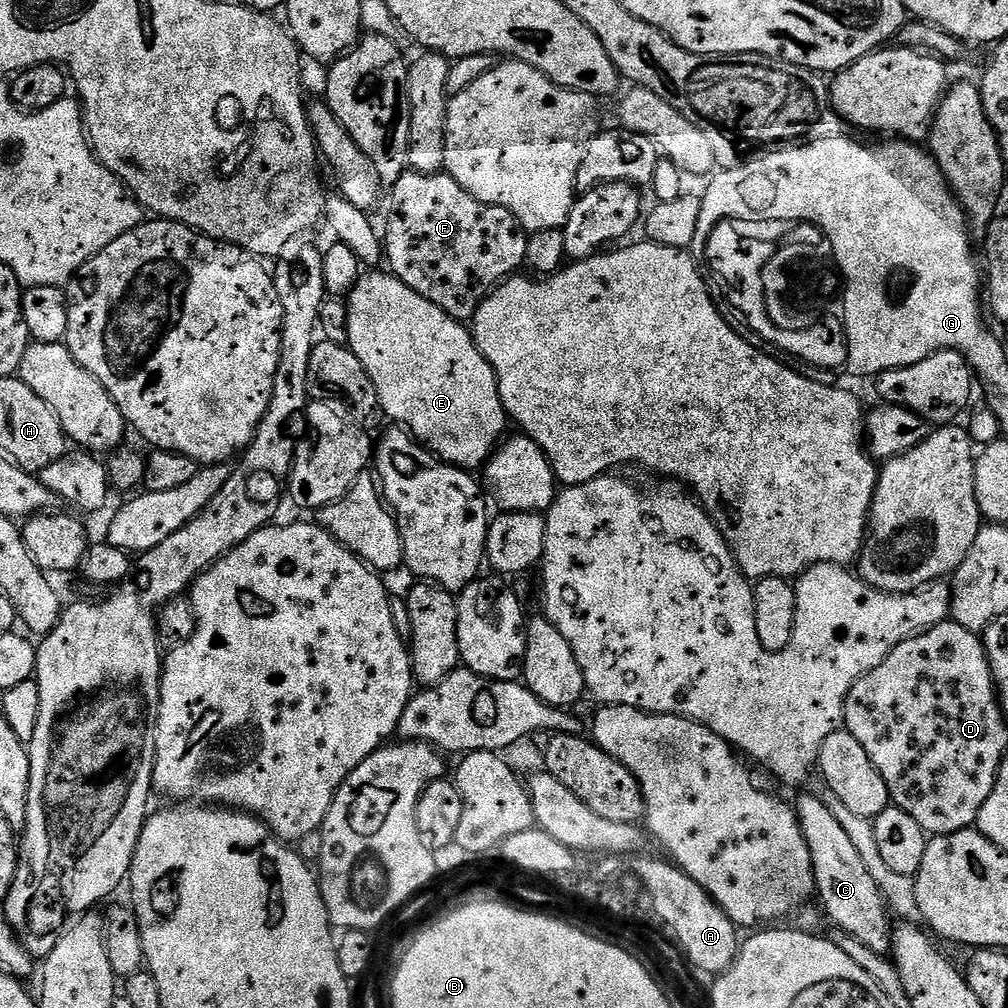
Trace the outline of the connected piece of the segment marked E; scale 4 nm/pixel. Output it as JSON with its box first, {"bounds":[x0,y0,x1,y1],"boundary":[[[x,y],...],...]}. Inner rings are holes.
{"bounds":[346,270,510,470],"boundary":[[[380,270],[365,271],[346,296],[347,347],[370,374],[374,390],[378,390],[380,408],[389,421],[392,419],[393,425],[411,432],[428,451],[447,464],[465,470],[483,469],[501,443],[504,427],[510,424],[498,390],[496,371],[486,362],[471,331],[461,321],[410,290],[396,276],[376,271]]]}

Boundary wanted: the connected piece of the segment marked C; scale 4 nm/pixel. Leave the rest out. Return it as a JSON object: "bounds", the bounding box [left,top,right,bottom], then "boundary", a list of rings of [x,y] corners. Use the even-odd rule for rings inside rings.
{"bounds":[795,796,893,957],"boundary":[[[804,796],[795,801],[796,817],[800,823],[802,834],[806,838],[806,846],[810,848],[812,869],[816,879],[815,895],[820,896],[820,904],[824,912],[833,920],[839,931],[862,942],[867,949],[882,957],[889,955],[892,946],[893,925],[888,925],[889,909],[884,903],[878,882],[870,875],[870,870],[859,856],[854,842],[842,830],[842,822],[830,814],[823,799],[817,796]]]}

